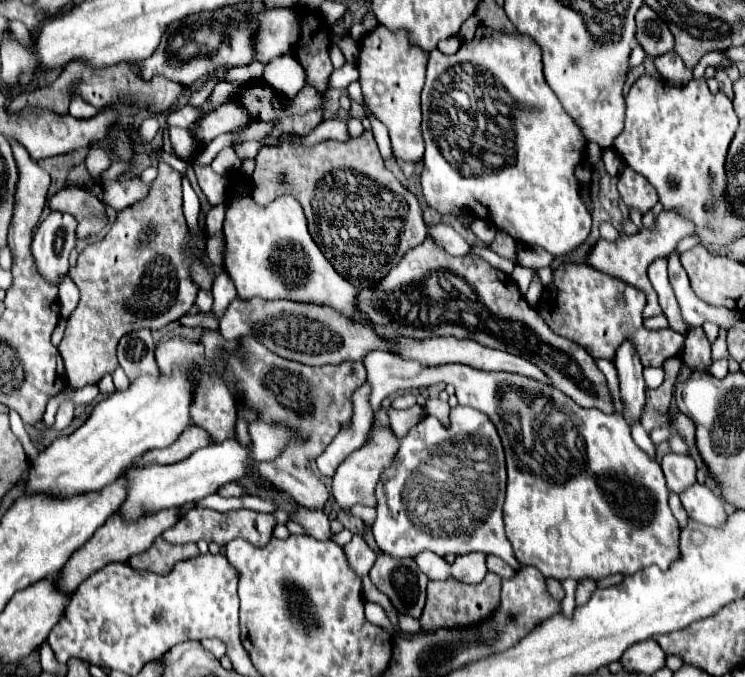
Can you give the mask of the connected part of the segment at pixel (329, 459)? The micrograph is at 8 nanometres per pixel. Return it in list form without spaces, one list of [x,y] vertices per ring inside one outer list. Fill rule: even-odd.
[[[368,382],[362,384],[356,390],[356,394],[352,394],[352,406],[354,406],[352,422],[344,424],[336,434],[336,438],[332,440],[332,444],[316,458],[316,466],[324,476],[334,476],[338,464],[346,460],[352,452],[356,452],[360,446],[364,446],[366,434],[374,422],[372,408],[368,406],[368,394],[370,394]]]

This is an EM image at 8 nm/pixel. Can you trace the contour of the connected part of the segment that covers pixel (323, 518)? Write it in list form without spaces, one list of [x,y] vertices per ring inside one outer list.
[[[300,508],[294,516],[290,516],[294,522],[302,524],[310,536],[314,538],[320,538],[320,540],[328,540],[332,536],[330,532],[330,520],[324,512],[310,512],[306,508]]]

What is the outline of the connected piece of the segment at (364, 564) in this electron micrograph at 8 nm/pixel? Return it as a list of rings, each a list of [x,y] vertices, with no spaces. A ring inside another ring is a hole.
[[[352,536],[352,540],[344,546],[344,554],[348,556],[348,564],[354,566],[358,578],[364,578],[376,560],[376,554],[360,536]]]

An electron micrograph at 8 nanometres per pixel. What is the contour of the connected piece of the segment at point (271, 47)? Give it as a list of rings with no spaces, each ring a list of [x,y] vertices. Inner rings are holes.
[[[280,8],[268,12],[252,12],[258,24],[252,36],[254,62],[268,62],[276,56],[290,54],[298,38],[298,10]]]

